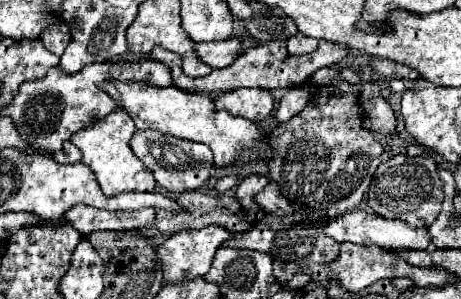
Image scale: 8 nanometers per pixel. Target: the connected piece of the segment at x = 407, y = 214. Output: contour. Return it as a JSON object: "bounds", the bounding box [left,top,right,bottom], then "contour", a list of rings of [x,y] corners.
{"bounds":[367,137,443,229],"contour":[[[381,137],[379,139],[387,149],[383,153],[383,161],[377,167],[373,181],[369,185],[367,193],[367,205],[381,217],[387,219],[401,219],[413,229],[427,227],[435,217],[439,215],[441,203],[443,203],[443,183],[437,175],[437,163],[431,155],[419,155],[411,157],[405,151],[403,153],[391,153],[389,147],[393,147],[393,139]]]}

